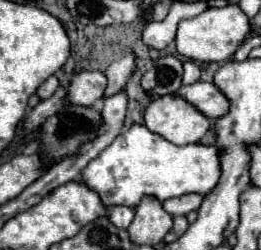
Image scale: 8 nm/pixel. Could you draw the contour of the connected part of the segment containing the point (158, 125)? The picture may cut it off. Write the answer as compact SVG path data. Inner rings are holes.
M165 95L153 99L145 109L145 125L175 145L189 145L199 143L211 123L181 97Z

